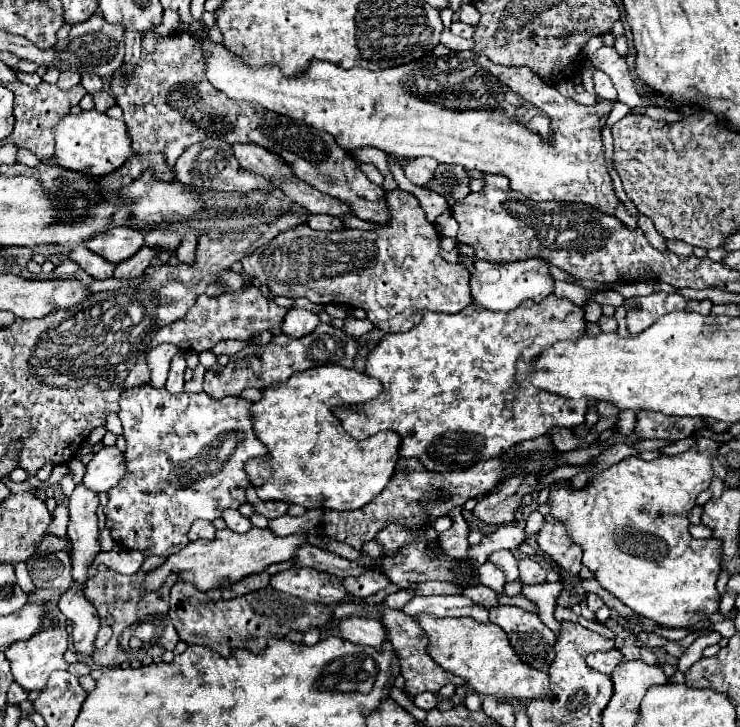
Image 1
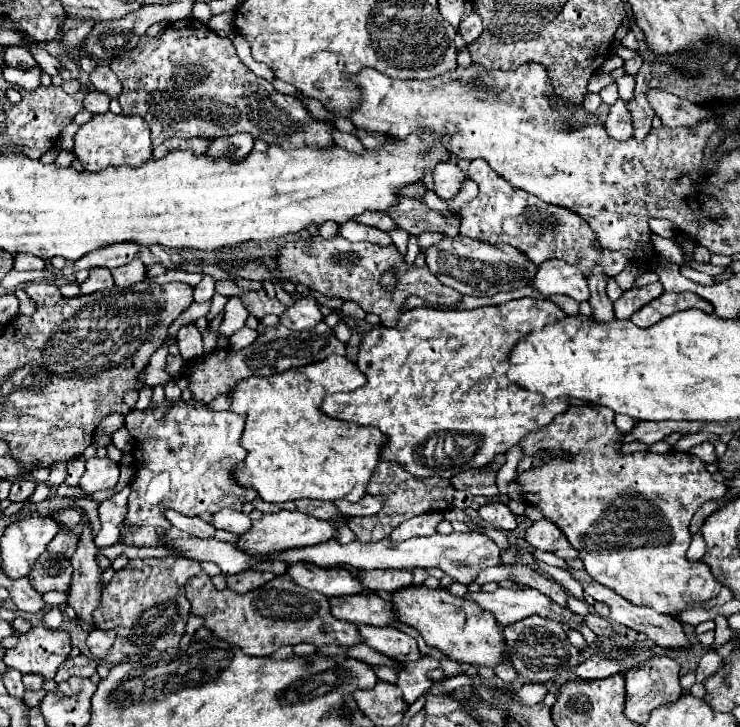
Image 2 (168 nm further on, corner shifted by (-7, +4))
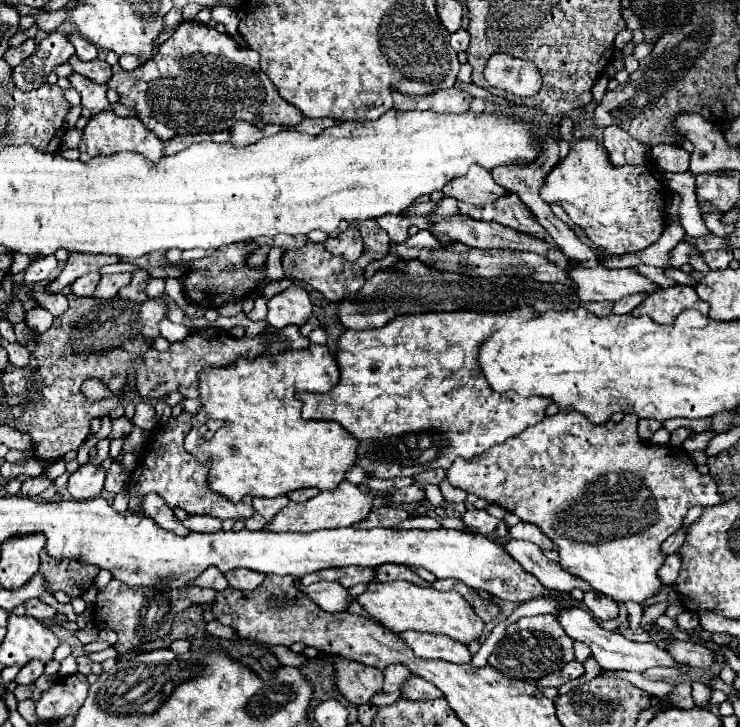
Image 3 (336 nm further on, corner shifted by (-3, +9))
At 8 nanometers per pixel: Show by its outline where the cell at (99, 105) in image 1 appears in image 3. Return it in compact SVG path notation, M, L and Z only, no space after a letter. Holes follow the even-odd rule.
M72 56L68 62L74 68L74 72L90 78L96 84L106 84L110 80L110 76L112 76L110 64L104 62L104 60L98 60L98 58L90 60L90 62L80 62L76 56Z

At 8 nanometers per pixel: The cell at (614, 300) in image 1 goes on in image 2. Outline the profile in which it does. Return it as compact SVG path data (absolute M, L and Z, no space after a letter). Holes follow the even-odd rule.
M652 283L652 285L636 287L636 289L630 289L630 291L622 293L622 297L614 303L616 319L628 319L634 311L642 309L644 305L648 305L652 299L660 297L662 293L664 293L662 283Z

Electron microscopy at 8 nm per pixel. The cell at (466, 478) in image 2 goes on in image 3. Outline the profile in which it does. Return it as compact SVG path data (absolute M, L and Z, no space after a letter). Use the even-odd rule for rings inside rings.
M562 408L558 414L554 416L546 416L540 424L528 426L522 434L508 438L506 442L492 446L490 450L486 450L484 454L472 458L472 460L464 460L464 458L456 458L456 462L450 466L450 470L446 472L446 480L456 486L462 488L468 494L476 494L478 498L490 500L494 504L504 506L506 510L514 512L516 516L520 516L520 520L524 522L532 522L536 526L540 526L540 530L544 530L544 534L556 542L558 552L560 552L560 564L564 570L568 570L574 576L584 578L592 588L596 588L598 592L606 594L608 598L616 600L616 602L646 602L650 598L654 598L660 590L662 590L662 580L658 576L658 570L662 568L666 554L662 552L662 542L674 534L680 526L682 526L682 518L686 516L686 512L696 506L696 504L718 504L722 498L718 494L718 486L712 480L712 476L704 476L696 470L694 460L690 458L690 454L684 448L676 448L676 446L656 446L652 442L642 442L638 436L639 417L636 414L626 414L620 422L604 422L604 424L594 424L590 422L582 412L574 410L574 408Z

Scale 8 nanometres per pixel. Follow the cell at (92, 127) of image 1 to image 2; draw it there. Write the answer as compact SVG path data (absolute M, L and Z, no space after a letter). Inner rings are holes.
M94 115L88 123L84 123L76 137L74 137L74 153L82 161L84 169L88 171L102 171L108 165L132 165L138 167L144 163L144 159L152 159L152 143L150 143L150 131L144 119L138 115Z

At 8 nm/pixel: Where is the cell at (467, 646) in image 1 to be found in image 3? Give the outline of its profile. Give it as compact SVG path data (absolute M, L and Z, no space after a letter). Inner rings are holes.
M370 582L368 590L358 596L360 606L384 628L400 634L406 630L444 634L460 644L470 644L484 636L484 622L474 612L470 602L458 592L438 592L434 588L420 588L410 582Z

